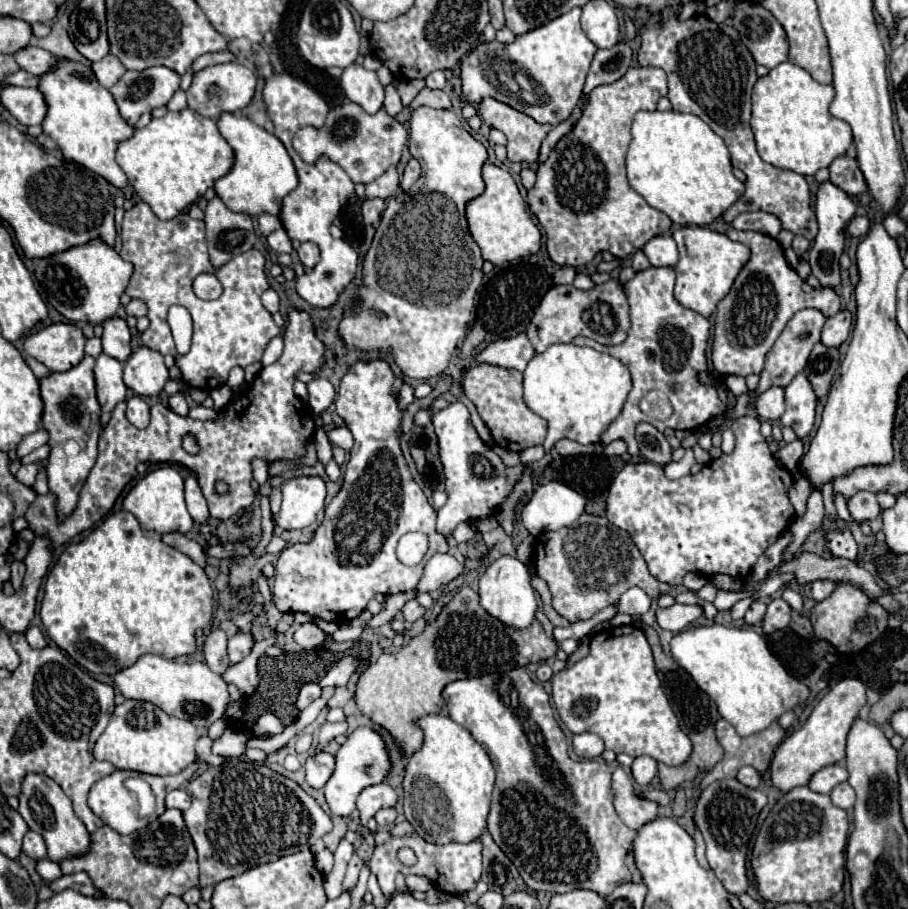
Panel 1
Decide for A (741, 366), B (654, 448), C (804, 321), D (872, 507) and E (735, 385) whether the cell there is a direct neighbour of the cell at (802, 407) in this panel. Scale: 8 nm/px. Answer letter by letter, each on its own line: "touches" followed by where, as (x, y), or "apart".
A: apart
B: apart
C: touches (793, 378)
D: apart
E: apart

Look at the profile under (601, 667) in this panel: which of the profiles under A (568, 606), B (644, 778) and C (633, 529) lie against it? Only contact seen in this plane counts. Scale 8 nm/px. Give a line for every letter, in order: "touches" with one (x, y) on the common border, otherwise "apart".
A: apart
B: touches (648, 756)
C: apart

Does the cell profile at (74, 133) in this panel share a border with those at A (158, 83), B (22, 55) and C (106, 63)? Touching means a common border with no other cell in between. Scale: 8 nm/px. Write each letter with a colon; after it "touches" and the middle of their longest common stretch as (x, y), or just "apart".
A: touches (119, 110)
B: touches (50, 69)
C: touches (96, 78)

